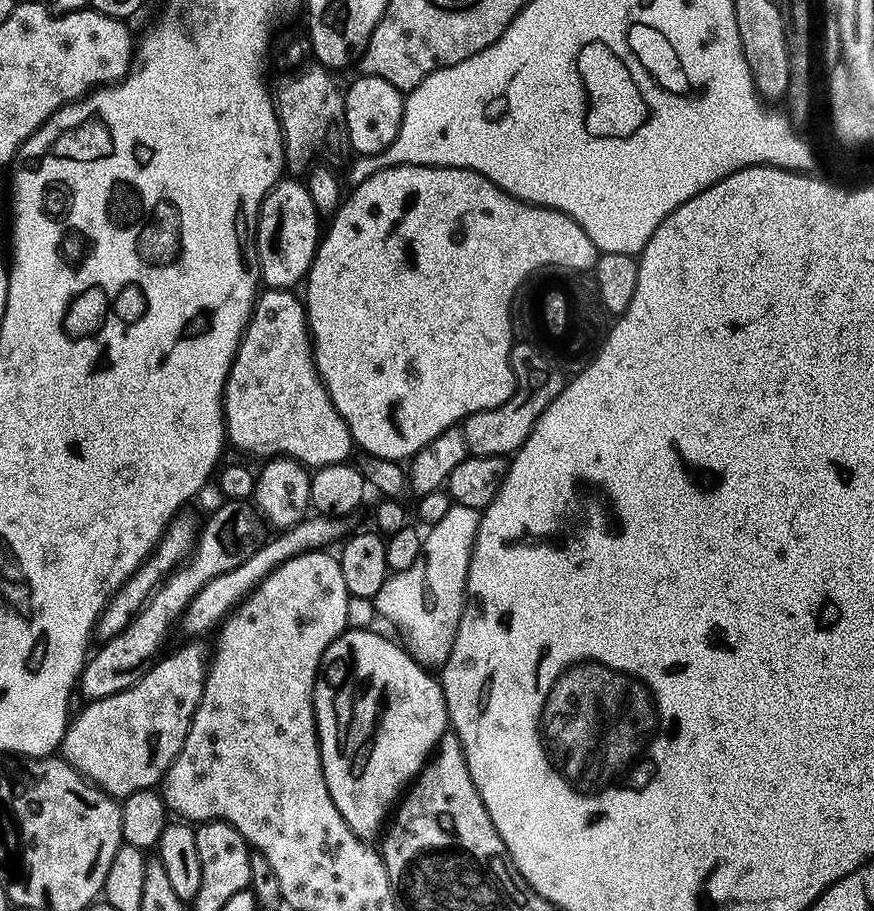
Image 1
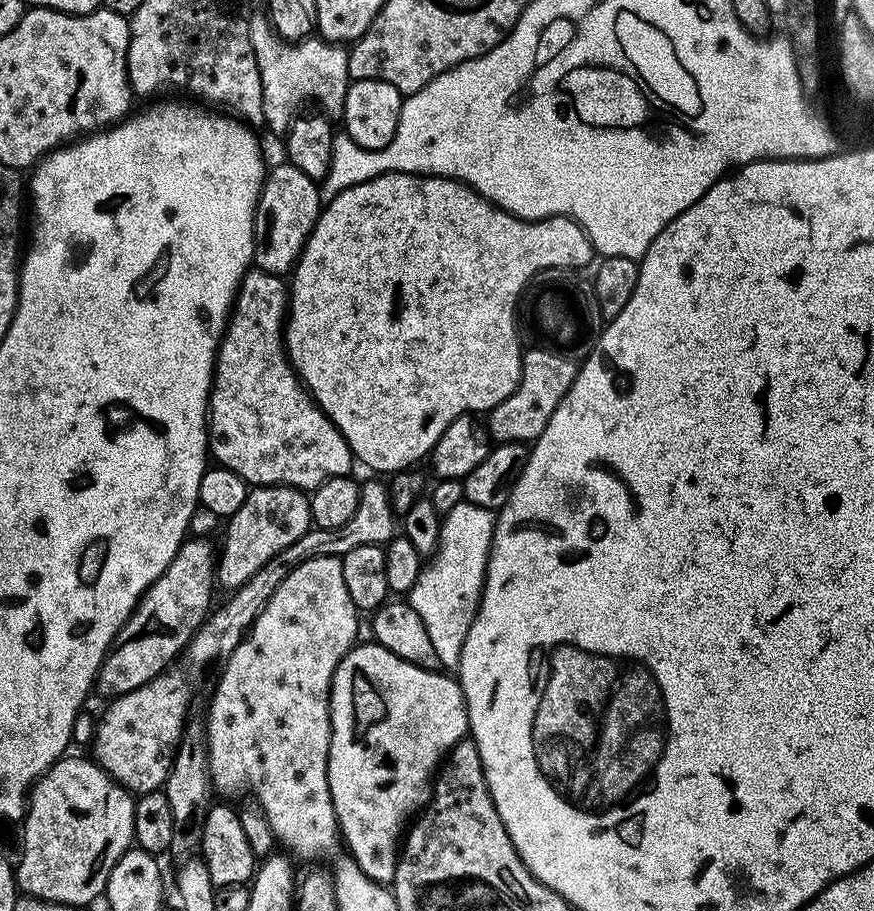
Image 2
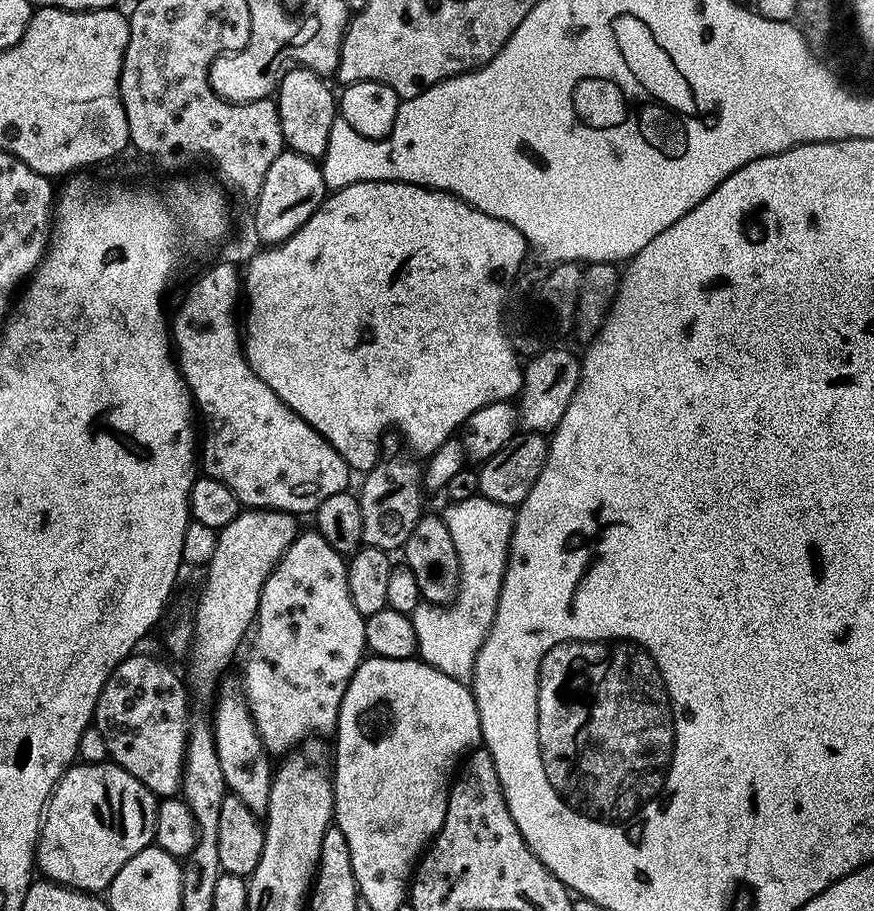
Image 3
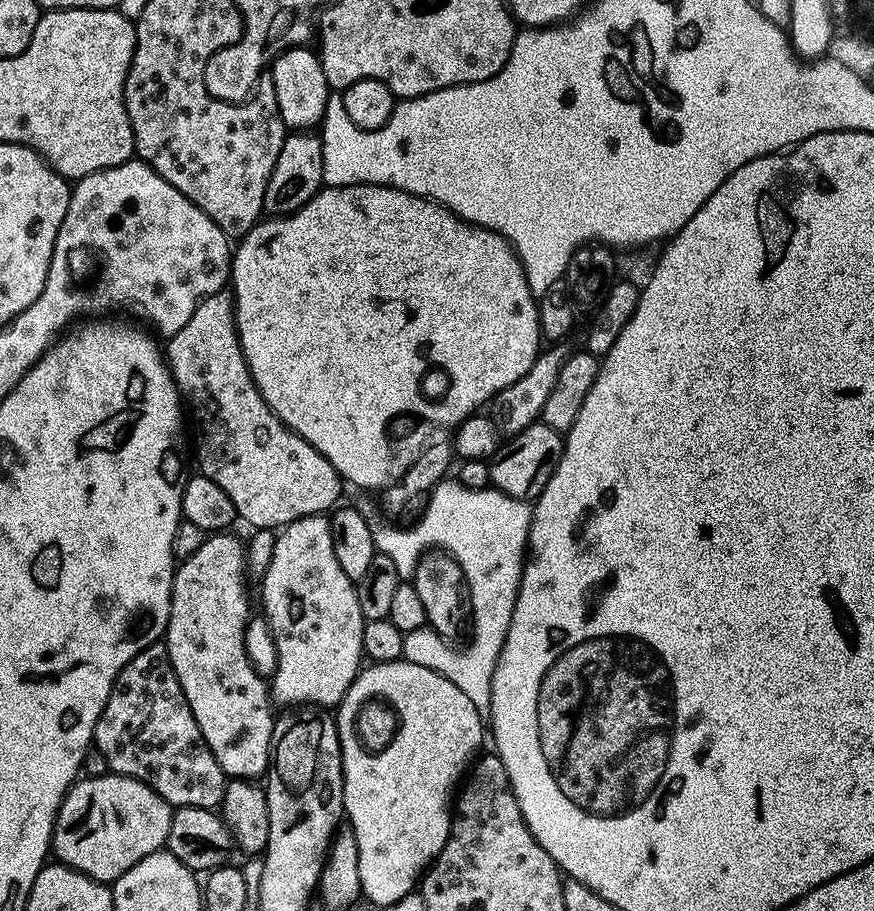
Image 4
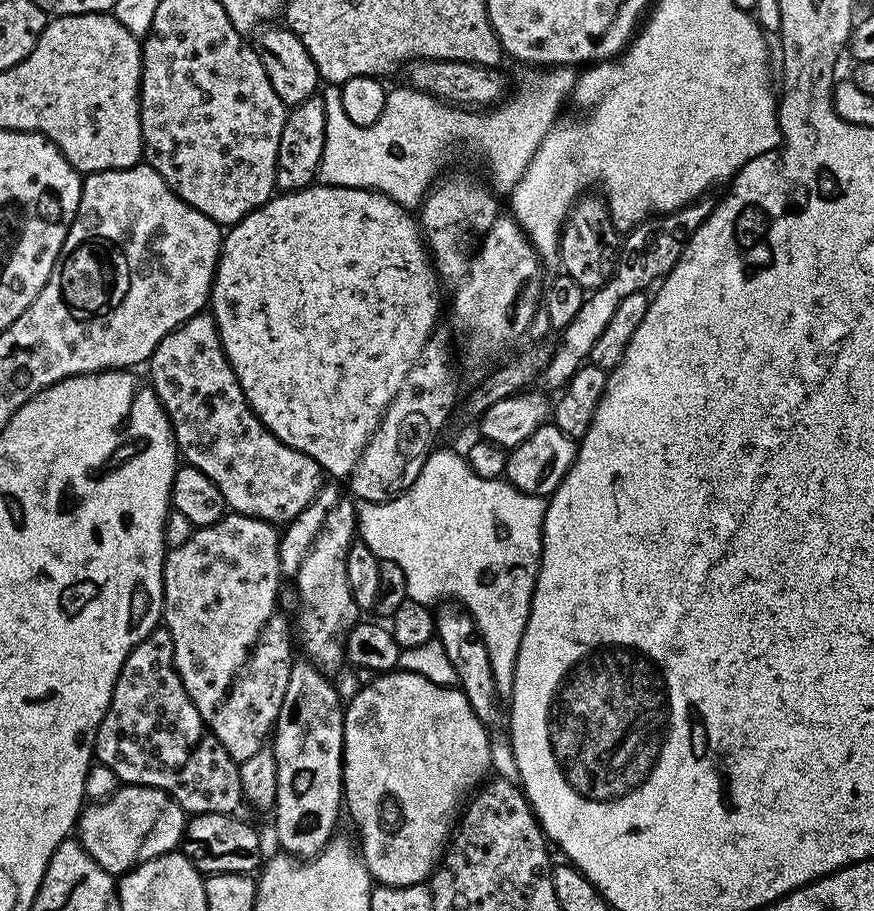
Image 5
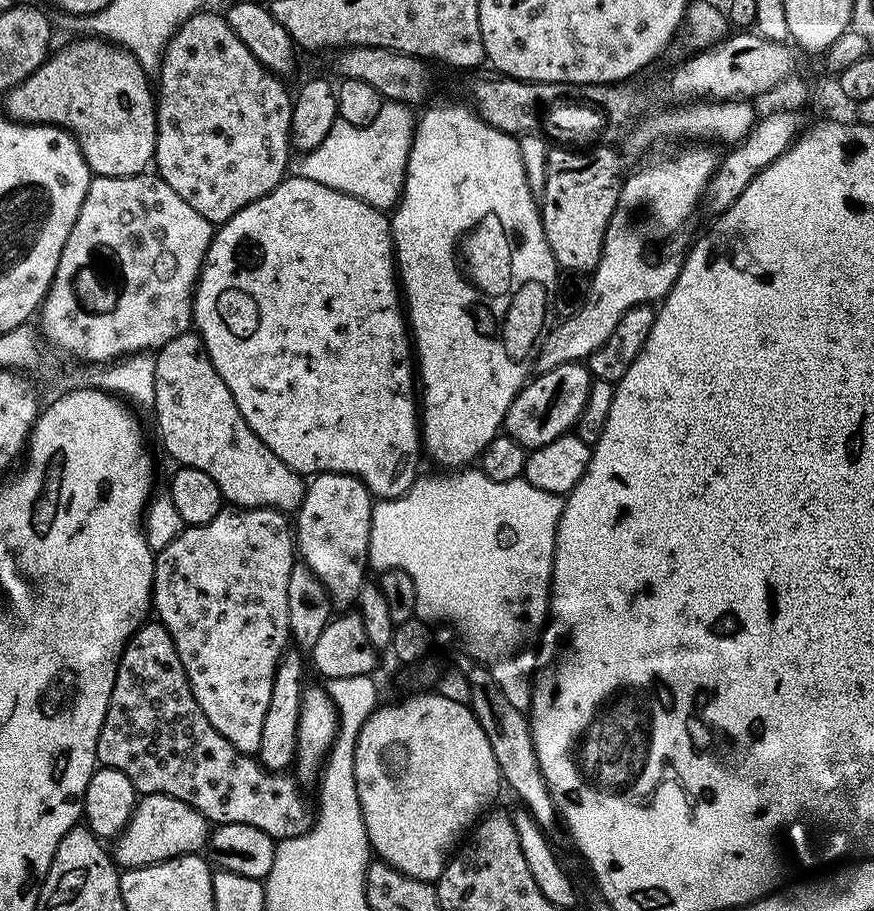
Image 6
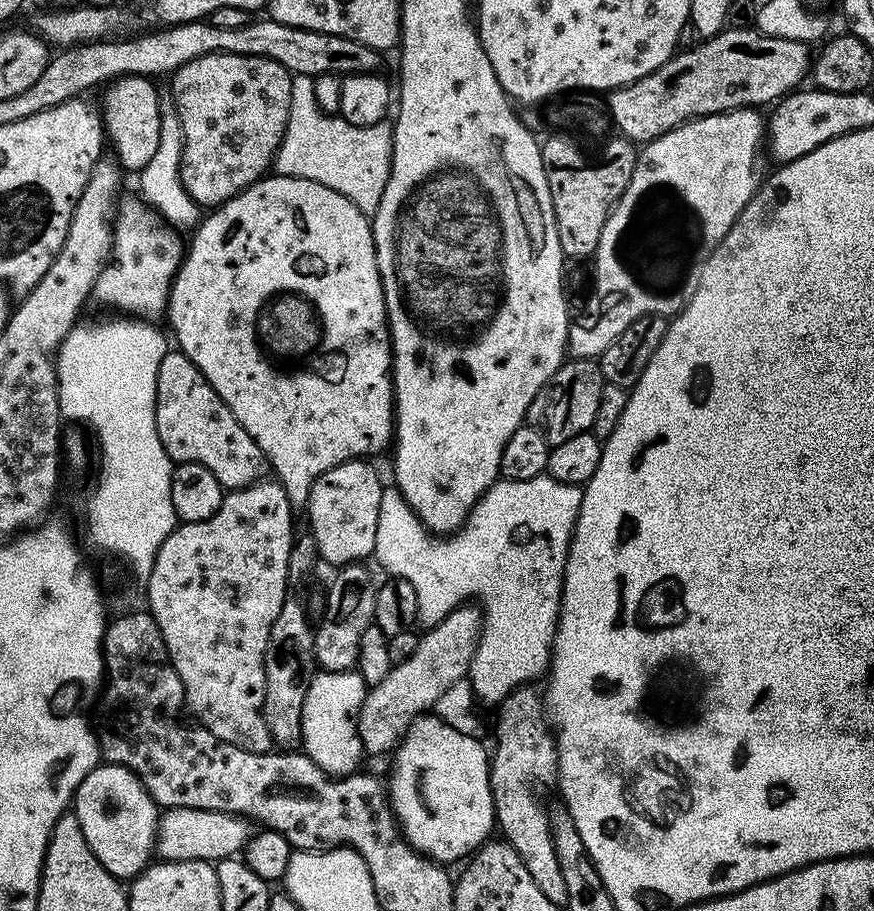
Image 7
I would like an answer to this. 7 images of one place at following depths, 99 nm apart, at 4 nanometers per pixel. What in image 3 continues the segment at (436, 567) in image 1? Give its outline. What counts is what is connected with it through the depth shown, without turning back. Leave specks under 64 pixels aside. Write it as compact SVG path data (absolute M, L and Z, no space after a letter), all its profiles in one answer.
M482 495L470 498L466 502L449 503L447 507L448 513L443 513L442 519L444 525L450 530L450 538L454 538L454 550L458 550L460 587L457 588L456 598L451 604L421 602L410 615L416 635L416 650L419 659L442 670L442 674L446 674L450 678L468 682L472 679L478 650L482 646L498 610L498 594L502 590L504 571L508 568L508 543L512 537L514 512L505 504L490 502Z

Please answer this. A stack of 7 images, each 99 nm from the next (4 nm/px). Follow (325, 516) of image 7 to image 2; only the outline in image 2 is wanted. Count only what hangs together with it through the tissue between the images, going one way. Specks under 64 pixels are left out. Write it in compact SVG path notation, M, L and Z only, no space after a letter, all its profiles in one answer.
M319 556L302 562L281 582L278 590L266 602L262 614L256 616L252 629L249 630L244 641L223 661L224 673L216 684L216 693L208 706L208 720L206 719L206 739L208 741L208 772L212 775L212 786L221 797L232 798L239 792L252 792L251 799L264 811L270 822L270 830L277 841L280 840L289 848L297 860L324 860L342 848L340 823L336 821L334 802L330 794L328 781L328 755L330 754L330 738L332 737L332 723L330 722L330 690L334 670L338 670L338 662L342 662L344 655L357 643L356 635L360 632L360 620L354 602L350 602L350 594L346 591L346 582L342 582L342 562L338 556Z

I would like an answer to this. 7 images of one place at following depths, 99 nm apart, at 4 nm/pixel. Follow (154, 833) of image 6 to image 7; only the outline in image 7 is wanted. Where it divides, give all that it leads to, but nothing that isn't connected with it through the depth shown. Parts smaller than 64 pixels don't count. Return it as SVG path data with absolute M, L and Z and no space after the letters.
M165 808L158 816L155 851L161 861L206 860L215 862L243 853L244 847L248 845L248 839L253 834L253 825L243 816L231 816L225 812L194 810L193 808Z

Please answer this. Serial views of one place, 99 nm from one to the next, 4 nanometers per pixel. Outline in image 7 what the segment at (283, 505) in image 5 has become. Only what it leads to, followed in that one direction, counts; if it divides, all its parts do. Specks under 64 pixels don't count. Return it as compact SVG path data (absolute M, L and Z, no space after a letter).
M170 350L158 366L156 429L166 454L181 464L201 464L218 478L221 488L249 488L266 472L266 461L258 442L246 434L242 422L230 414L230 406L206 382L206 378L178 350Z

